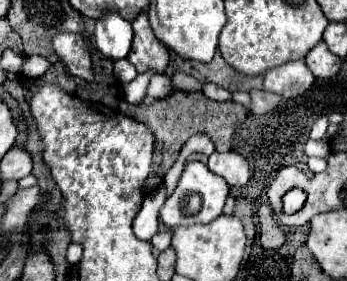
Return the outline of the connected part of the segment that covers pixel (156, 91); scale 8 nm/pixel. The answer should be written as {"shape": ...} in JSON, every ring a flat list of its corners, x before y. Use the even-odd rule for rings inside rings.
{"shape":[[160,73,160,75,154,75,150,79,150,85,148,85,148,95,150,97,162,99,162,97,168,97,170,93,172,93,172,83,170,83,170,77,168,75]]}

